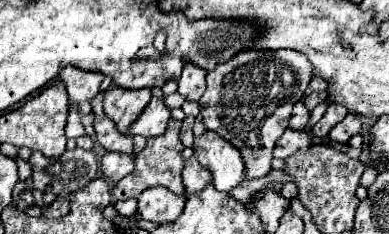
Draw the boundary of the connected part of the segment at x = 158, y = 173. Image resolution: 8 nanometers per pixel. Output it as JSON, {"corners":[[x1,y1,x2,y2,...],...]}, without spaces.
{"corners":[[149,138,147,146,135,156,135,170,113,186,113,198,115,200,137,198,145,188,151,188,151,186,165,186,173,194,183,194,185,188,181,182,181,170,185,166,185,162,181,158,181,150,183,150,183,146,177,138,173,138,173,140]]}

